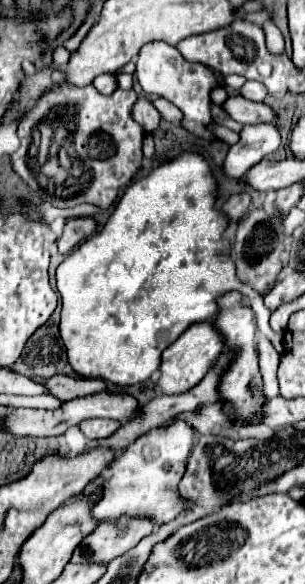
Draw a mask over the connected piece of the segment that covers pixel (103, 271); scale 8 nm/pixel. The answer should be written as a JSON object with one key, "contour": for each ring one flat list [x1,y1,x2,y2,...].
{"contour":[[181,154,179,158,161,164,157,170,153,170,147,178,135,180,123,194,123,198,119,200,115,212,111,214,111,218,107,220,107,224,101,228,99,234,89,236,81,246,77,246,59,266,57,266,57,290,59,290,59,298,61,298,61,324,59,324,59,332,61,332,61,340,65,344,67,350,67,360,71,364,71,368,77,372,79,378,85,380,107,380,113,386,119,388,127,388,127,386,135,386,139,382,145,382,151,378,151,374,159,368,159,360,161,360,161,352,175,342,189,326,211,320,217,314,217,306,213,306,213,302,217,300,217,294,221,294,221,290,239,290,243,295,248,297,252,309,257,313,257,331,258,334,271,341,278,353,282,353,283,335,272,330,269,325,271,311,267,310,263,299,253,290,252,287,243,284,237,276,235,276,235,264,229,258,229,242,225,238,225,228,229,224,229,220,219,212,213,210,215,204,215,180,211,176,211,168,209,164,197,156,197,154]]}

